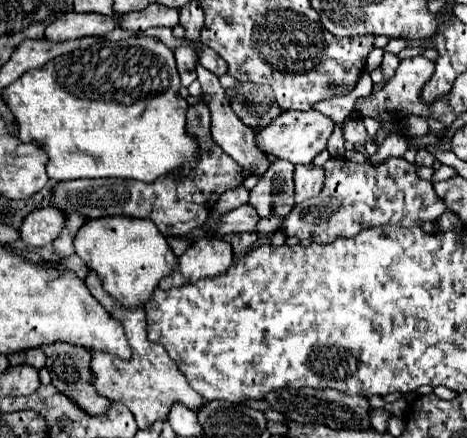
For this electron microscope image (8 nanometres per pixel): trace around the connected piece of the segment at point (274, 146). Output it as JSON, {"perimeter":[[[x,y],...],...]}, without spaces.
{"perimeter":[[[283,111],[277,119],[273,119],[265,129],[253,129],[257,147],[265,155],[273,155],[275,159],[287,159],[293,165],[309,165],[317,153],[327,147],[327,141],[333,133],[333,121],[319,111]]]}

